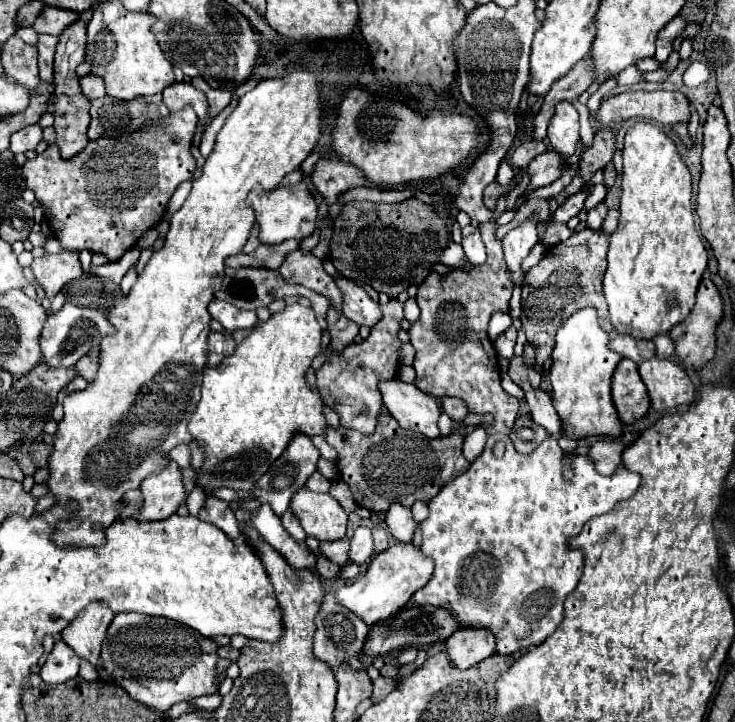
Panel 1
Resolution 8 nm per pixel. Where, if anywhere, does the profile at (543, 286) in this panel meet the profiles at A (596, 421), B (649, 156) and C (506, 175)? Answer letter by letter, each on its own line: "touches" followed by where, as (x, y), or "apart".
A: touches (574, 313)
B: touches (602, 286)
C: apart

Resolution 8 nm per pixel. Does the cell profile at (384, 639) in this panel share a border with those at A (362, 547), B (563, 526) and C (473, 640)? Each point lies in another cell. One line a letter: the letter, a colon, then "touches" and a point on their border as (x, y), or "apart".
A: apart
B: touches (441, 609)
C: touches (452, 633)

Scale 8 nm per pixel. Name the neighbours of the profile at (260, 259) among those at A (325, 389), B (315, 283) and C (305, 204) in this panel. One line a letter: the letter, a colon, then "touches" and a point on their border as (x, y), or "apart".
A: apart
B: touches (286, 257)
C: touches (281, 242)

